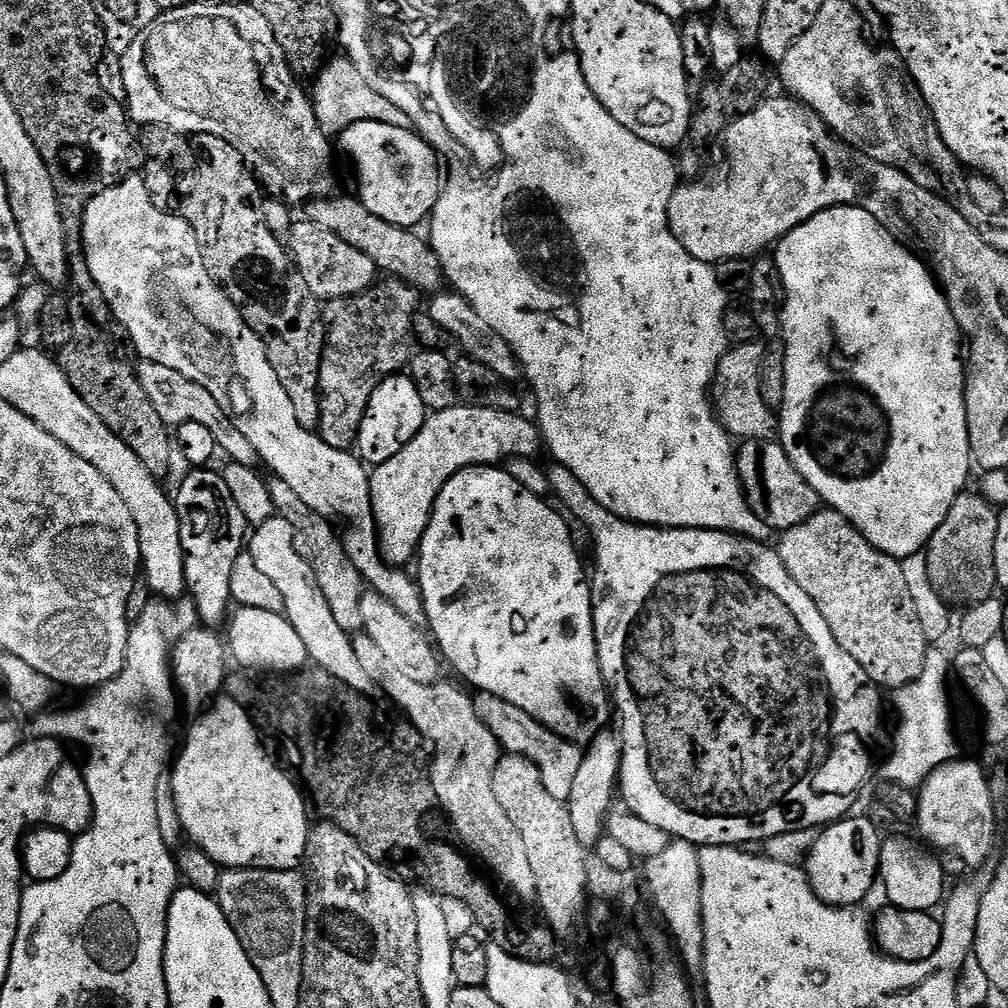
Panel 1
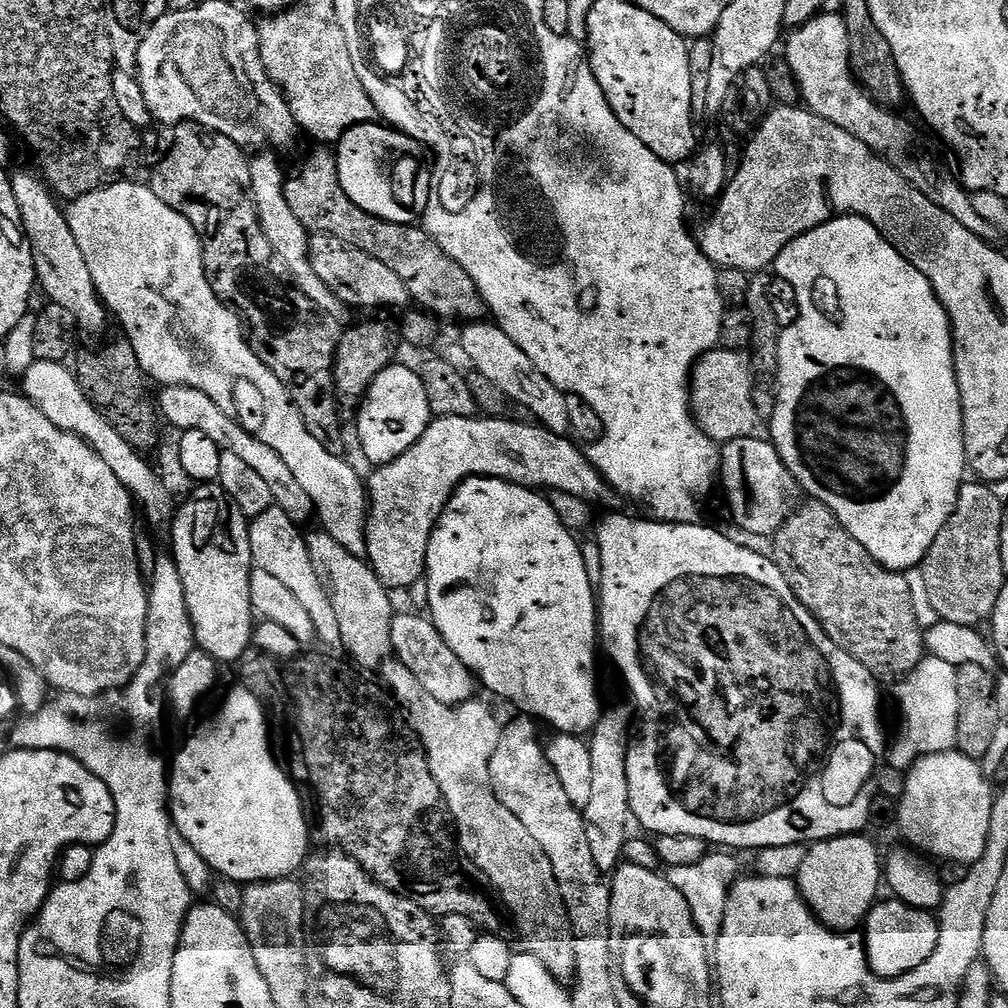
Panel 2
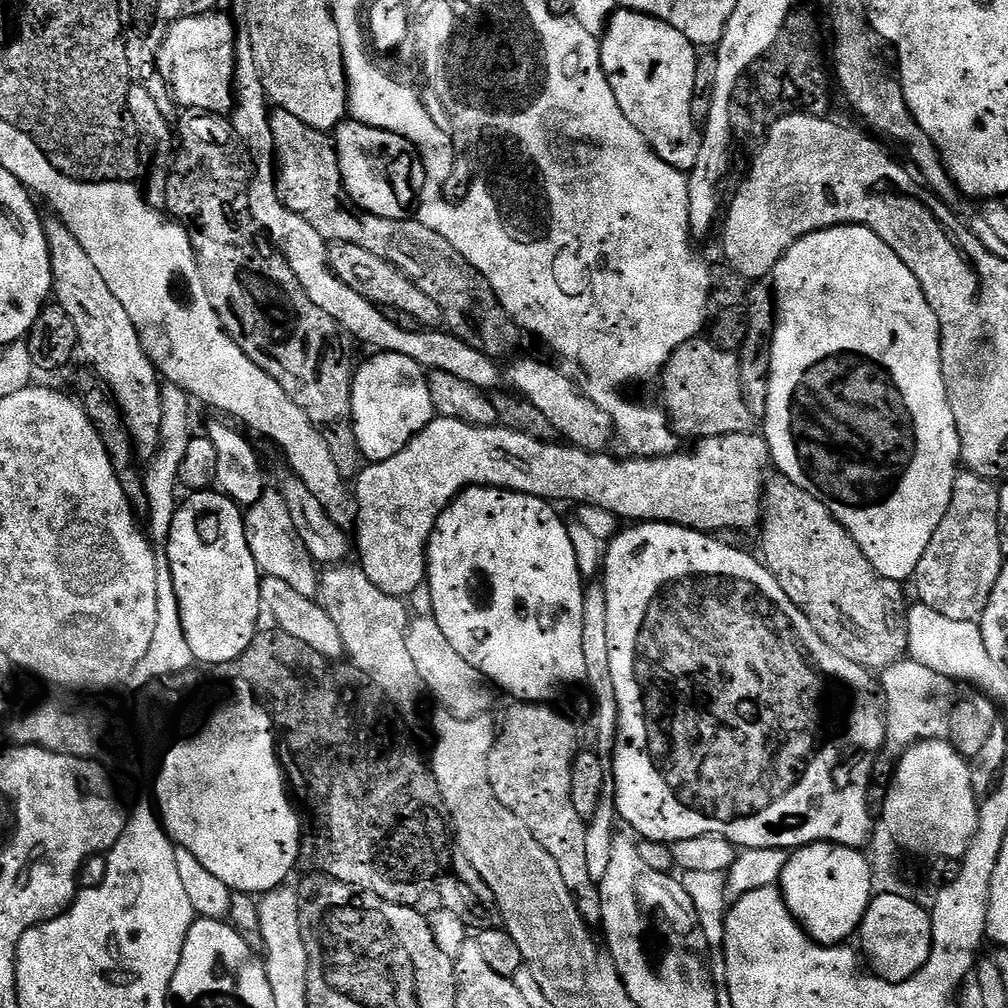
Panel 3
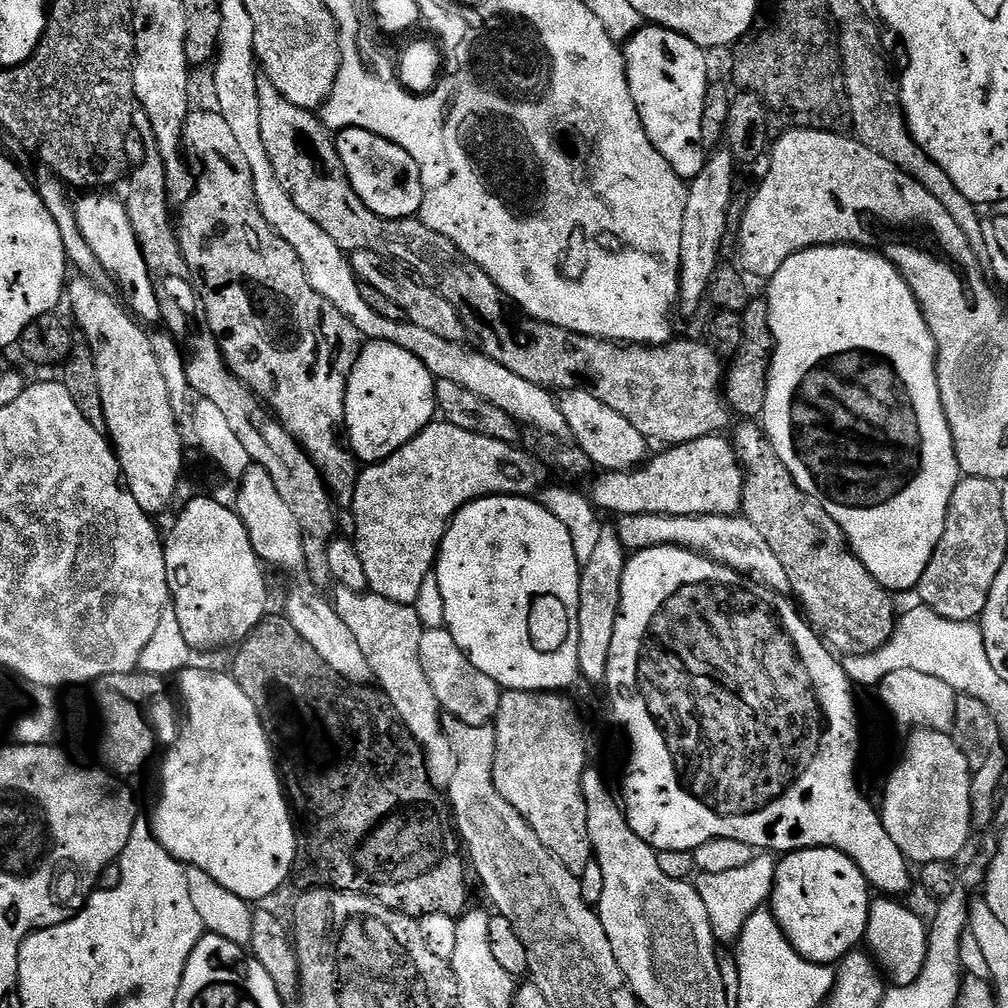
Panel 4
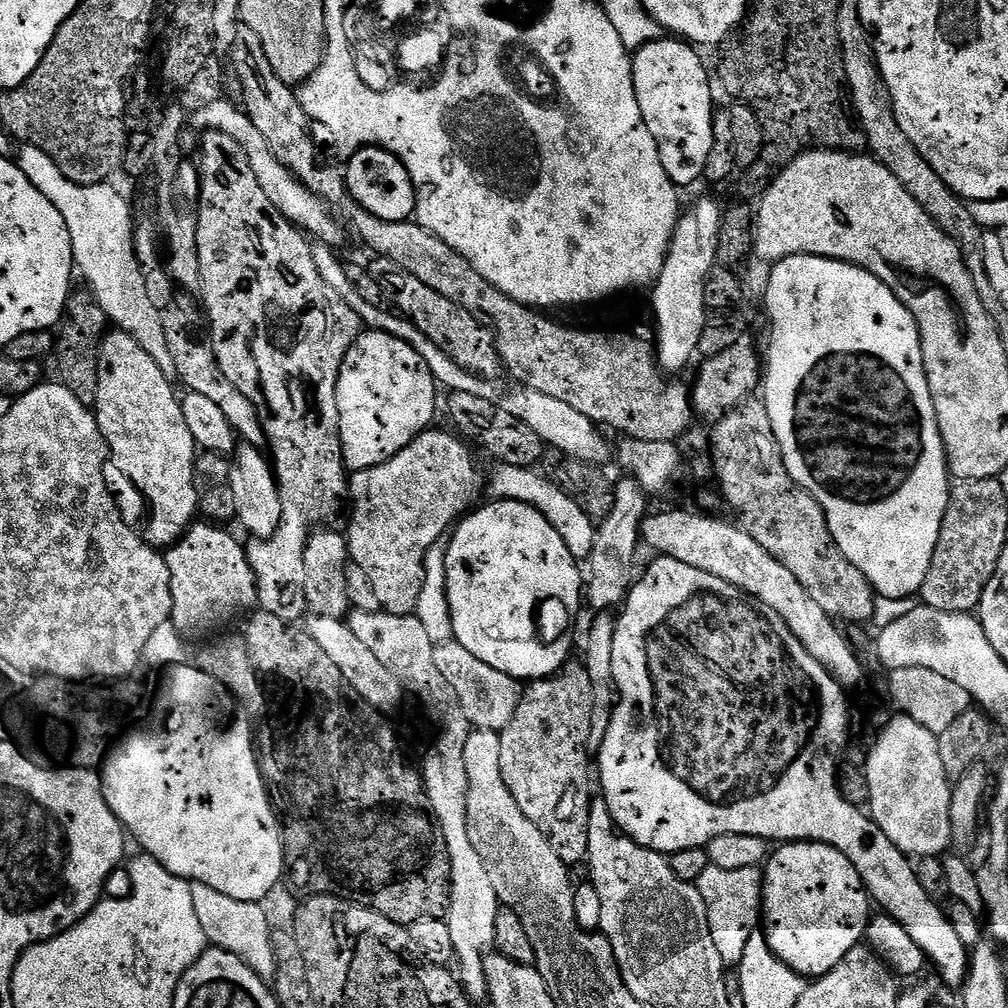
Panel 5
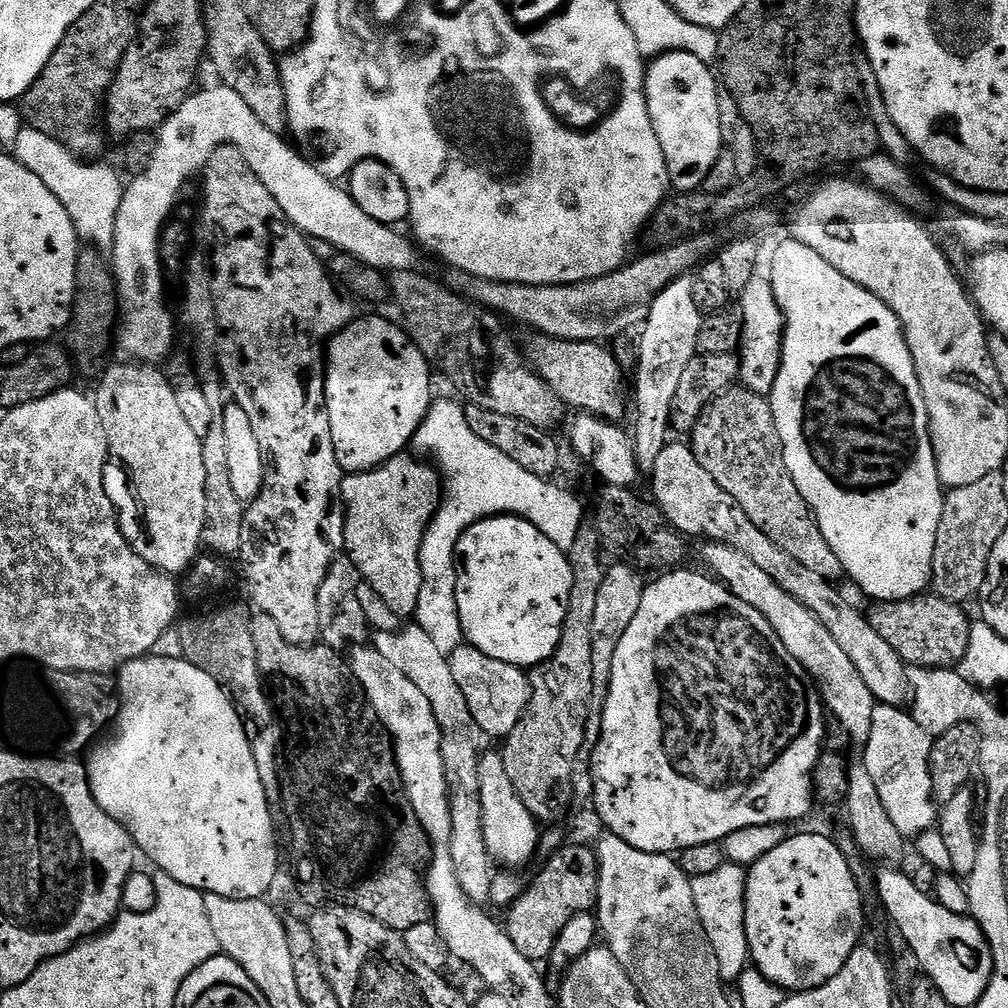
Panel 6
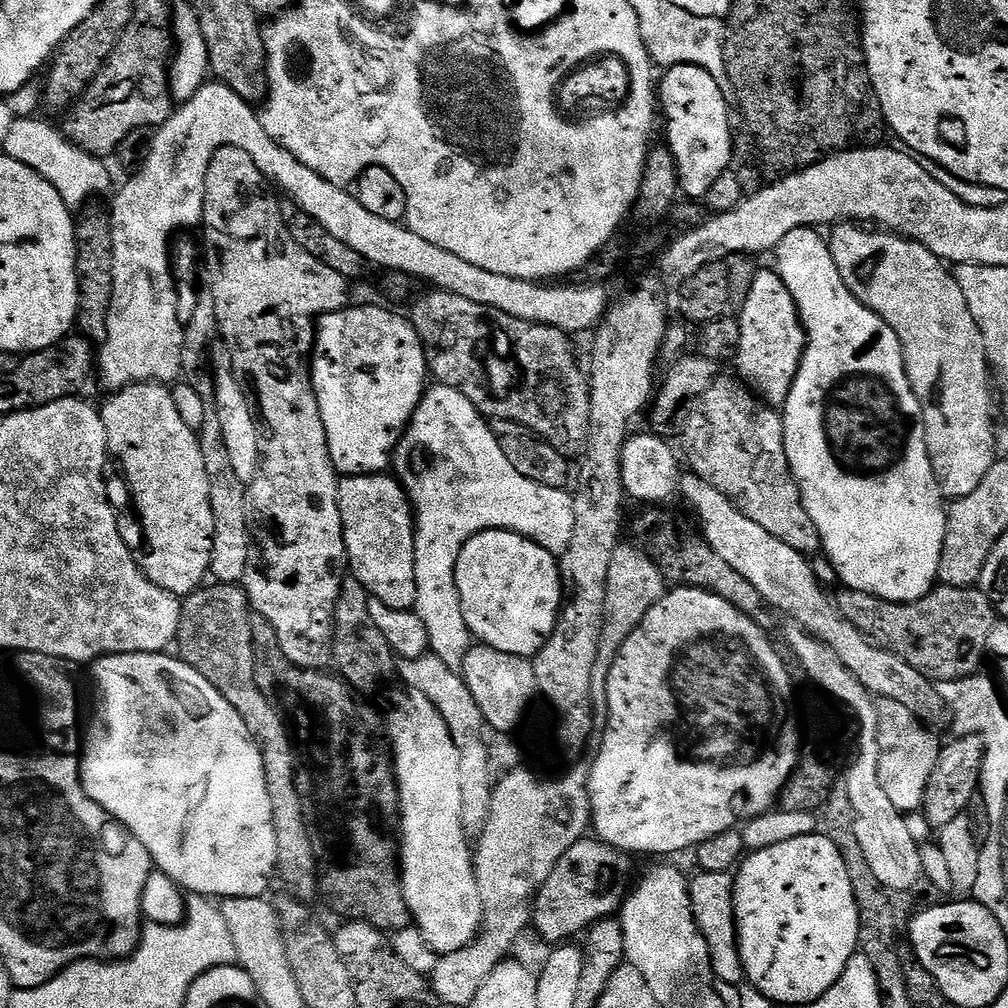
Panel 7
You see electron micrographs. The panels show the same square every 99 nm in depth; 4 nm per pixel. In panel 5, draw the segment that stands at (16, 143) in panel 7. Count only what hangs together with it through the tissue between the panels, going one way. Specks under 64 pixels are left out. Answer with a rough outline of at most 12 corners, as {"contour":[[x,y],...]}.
{"contour":[[38,146],[22,174],[54,202],[105,317],[175,377],[112,182],[70,182]]}

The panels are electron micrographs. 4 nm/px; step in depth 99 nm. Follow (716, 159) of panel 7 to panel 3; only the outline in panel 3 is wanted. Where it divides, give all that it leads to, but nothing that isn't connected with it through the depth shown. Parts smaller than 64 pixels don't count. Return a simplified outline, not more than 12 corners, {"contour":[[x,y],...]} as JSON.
{"contour":[[615,11],[602,68],[642,138],[685,174],[697,45]]}

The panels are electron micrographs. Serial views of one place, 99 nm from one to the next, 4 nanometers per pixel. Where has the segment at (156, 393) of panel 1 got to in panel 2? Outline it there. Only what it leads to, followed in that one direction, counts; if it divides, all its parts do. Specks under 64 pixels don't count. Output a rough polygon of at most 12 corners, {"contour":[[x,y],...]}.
{"contour":[[170,384],[158,412],[181,433],[200,430],[266,482],[297,526],[310,496],[266,442],[202,390]]}

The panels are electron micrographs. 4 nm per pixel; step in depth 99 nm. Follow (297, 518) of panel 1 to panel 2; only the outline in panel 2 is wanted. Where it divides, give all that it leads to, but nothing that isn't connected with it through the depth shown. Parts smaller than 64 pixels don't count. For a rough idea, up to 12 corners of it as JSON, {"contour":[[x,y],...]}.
{"contour":[[306,536],[340,644],[364,668],[392,652],[392,600],[371,564]]}

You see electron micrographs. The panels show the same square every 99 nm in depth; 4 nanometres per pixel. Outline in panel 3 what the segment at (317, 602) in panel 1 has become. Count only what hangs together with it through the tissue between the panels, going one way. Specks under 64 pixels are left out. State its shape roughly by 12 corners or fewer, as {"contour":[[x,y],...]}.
{"contour":[[279,491],[244,517],[264,576],[319,593],[318,565],[298,538]]}

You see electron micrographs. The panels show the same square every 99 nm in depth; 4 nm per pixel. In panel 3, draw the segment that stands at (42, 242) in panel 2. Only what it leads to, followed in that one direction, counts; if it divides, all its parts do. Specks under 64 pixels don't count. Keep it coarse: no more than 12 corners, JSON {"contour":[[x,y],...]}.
{"contour":[[59,218],[42,225],[55,303],[141,453],[161,377],[122,302]]}

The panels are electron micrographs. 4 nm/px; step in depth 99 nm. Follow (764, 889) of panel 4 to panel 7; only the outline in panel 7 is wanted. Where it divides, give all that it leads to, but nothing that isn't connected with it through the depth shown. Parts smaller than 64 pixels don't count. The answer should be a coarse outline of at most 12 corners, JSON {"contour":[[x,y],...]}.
{"contour":[[697,871],[688,893],[713,977],[746,977],[732,910],[733,873]]}

